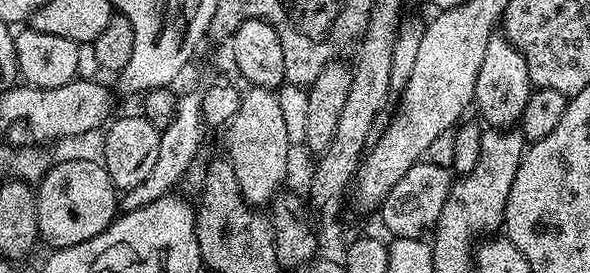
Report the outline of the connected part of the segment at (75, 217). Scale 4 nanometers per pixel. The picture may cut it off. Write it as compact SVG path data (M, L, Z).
M62 160L53 162L39 180L35 188L38 205L38 229L40 239L49 243L49 248L59 249L78 245L82 241L90 241L98 237L98 233L107 231L113 219L118 215L118 188L113 185L110 173L103 163L94 161Z

